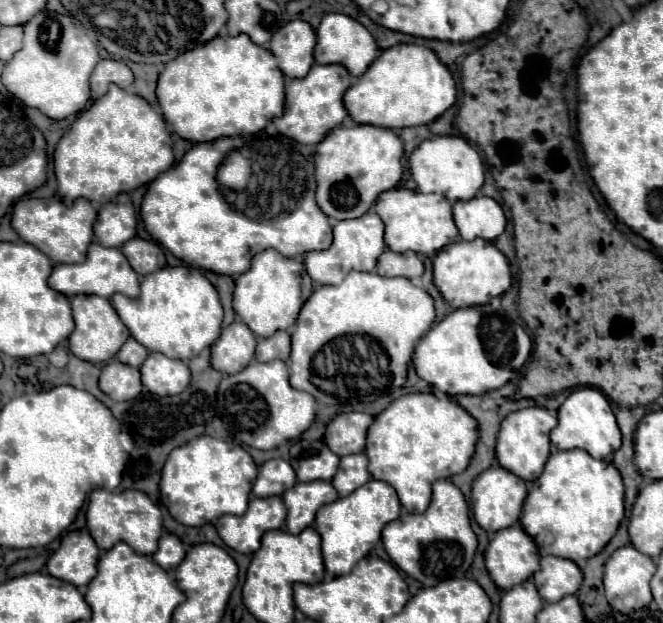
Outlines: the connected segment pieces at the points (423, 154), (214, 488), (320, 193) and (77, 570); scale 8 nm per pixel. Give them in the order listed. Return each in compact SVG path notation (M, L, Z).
M436 135L422 141L408 159L412 179L422 193L442 193L448 201L468 201L476 197L484 183L484 165L478 151L462 137Z
M202 435L168 455L162 467L160 499L178 523L200 527L226 513L242 515L256 475L256 463L238 443L226 443L222 439Z
M354 125L354 127L334 127L322 143L318 143L314 165L316 165L316 203L332 219L356 219L362 217L376 197L398 185L402 179L402 141L390 129L378 129L374 125Z
M86 529L70 531L62 537L60 549L48 559L46 569L52 577L60 581L70 581L72 585L88 585L96 573L98 547Z

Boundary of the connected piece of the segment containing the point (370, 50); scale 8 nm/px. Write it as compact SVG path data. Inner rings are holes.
M326 13L316 29L316 47L314 47L314 59L320 65L328 65L328 63L340 63L348 69L350 75L360 77L368 65L378 57L380 49L374 41L374 37L370 35L370 31L358 23L356 19L342 15L342 13Z

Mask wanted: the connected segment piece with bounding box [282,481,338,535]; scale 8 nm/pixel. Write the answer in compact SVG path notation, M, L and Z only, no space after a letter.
M312 481L312 483L296 483L282 495L282 499L288 509L286 529L298 535L302 529L314 523L316 511L322 505L338 499L338 493L330 485L330 481Z

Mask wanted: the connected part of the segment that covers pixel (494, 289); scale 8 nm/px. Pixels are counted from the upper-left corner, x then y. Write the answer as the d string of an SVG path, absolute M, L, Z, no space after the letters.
M456 241L438 251L434 259L434 285L452 309L484 305L492 297L506 293L512 285L512 275L506 257L490 241Z

